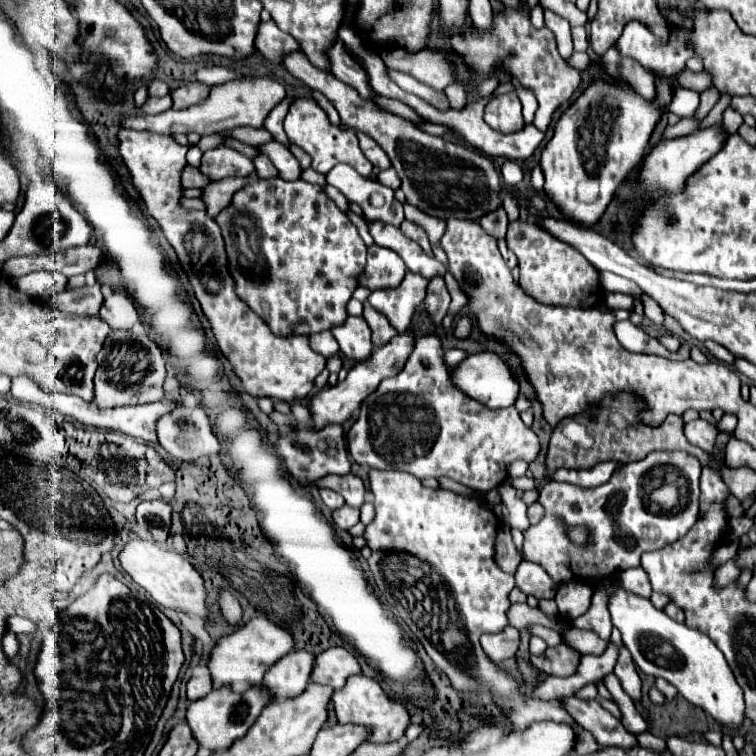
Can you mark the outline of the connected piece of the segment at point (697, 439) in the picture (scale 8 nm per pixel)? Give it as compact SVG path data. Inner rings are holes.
M698 418L698 420L692 420L692 422L684 424L684 434L686 434L690 444L700 446L706 452L712 452L714 450L714 438L716 438L718 430L716 430L714 424Z

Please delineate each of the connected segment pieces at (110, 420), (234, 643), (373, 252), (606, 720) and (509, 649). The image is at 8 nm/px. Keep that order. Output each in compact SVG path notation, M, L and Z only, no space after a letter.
M84 402L76 414L80 414L80 422L86 426L96 428L108 428L118 430L124 434L130 434L134 438L142 438L144 442L158 444L156 438L156 422L164 414L184 406L182 402L156 402L156 404L140 404L140 406L122 406L122 408L110 408L102 410L94 406L92 402Z
M252 618L250 622L246 622L244 626L234 630L232 634L216 640L216 644L210 652L210 660L208 660L212 688L218 690L218 688L228 686L230 690L236 690L236 692L248 690L248 686L254 686L262 680L264 672L274 662L278 662L284 654L288 654L292 650L292 644L294 644L292 636L286 630L278 628L270 620Z
M372 244L368 246L368 264L358 278L358 284L366 286L368 290L390 288L400 284L406 272L408 268L398 254L392 254L392 250L384 246Z
M564 698L566 710L572 718L584 726L600 746L616 746L616 748L632 748L638 746L638 740L632 732L628 732L618 718L614 718L608 710L604 710L596 700L578 700Z
M508 626L502 630L502 634L484 634L480 642L484 652L494 662L502 662L506 658L512 658L520 648L520 630L514 626Z

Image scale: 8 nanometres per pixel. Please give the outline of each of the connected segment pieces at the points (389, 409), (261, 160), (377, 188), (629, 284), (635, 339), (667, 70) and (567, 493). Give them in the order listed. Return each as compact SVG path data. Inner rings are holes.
M436 330L424 332L416 340L416 348L410 354L402 372L380 382L378 390L372 392L362 404L362 418L358 428L348 430L348 450L354 462L376 470L400 470L410 472L416 478L438 478L448 476L474 490L492 490L506 480L508 466L522 458L532 462L540 450L538 436L528 428L514 406L502 410L490 410L482 402L468 398L454 382L452 368L444 362L446 348Z
M260 154L258 158L254 158L254 166L256 166L256 174L262 176L262 178L272 180L272 178L278 178L280 176L280 172L276 170L276 166L264 154Z
M334 166L326 174L326 182L338 188L350 202L356 202L366 220L382 220L400 226L404 220L402 204L394 198L394 190L382 186L378 180L360 176L352 166Z
M600 272L600 284L604 286L606 292L622 292L622 294L640 296L640 288L632 280L626 280L612 272Z
M630 320L614 322L614 334L622 342L622 346L632 350L632 352L650 352L650 354L658 354L658 356L668 356L672 360L688 358L688 350L690 350L688 344L682 344L678 354L672 354L662 344L658 344L654 338L644 334L638 326L634 326Z
M672 12L666 16L666 20L680 26L680 36L670 34L670 42L668 42L668 44L662 44L662 42L660 42L646 26L642 26L640 22L628 22L628 24L624 26L622 36L620 36L620 38L616 40L616 44L614 44L616 50L620 50L620 54L624 54L624 56L628 56L628 58L632 58L632 60L636 60L636 62L640 62L640 66L644 66L648 72L652 72L652 74L656 74L656 76L660 76L660 78L670 78L670 76L682 72L682 70L686 68L686 60L694 56L694 52L684 46L684 40L688 38L688 32L690 32L690 22L684 20L684 18L680 18L678 14L672 14Z
M650 452L644 460L622 464L614 470L612 478L590 490L582 490L572 484L560 484L560 482L548 482L540 490L538 502L544 506L546 514L544 518L530 526L524 532L524 558L540 564L550 578L560 584L562 580L596 580L610 576L614 572L622 572L630 566L640 566L642 552L662 550L664 546L676 542L682 538L698 520L700 514L700 462L690 456L688 452ZM654 488L672 488L676 490L676 500L664 500L662 494L654 494ZM566 526L586 526L590 530L590 540L586 546L574 544L568 534Z

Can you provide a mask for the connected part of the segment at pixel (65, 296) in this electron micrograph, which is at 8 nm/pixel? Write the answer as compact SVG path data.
M96 282L92 286L86 284L86 286L80 286L80 288L64 290L64 292L56 294L50 302L52 302L52 306L56 306L56 310L94 316L94 314L98 314L102 300L104 300L104 296L102 296L100 284Z

